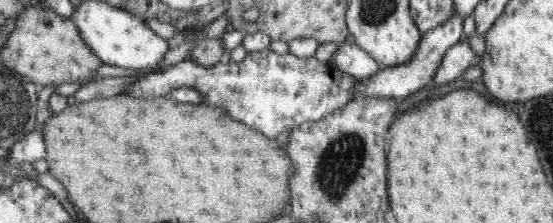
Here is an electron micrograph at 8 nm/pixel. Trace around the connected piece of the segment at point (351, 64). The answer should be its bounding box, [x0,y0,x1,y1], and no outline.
[330,44,384,79]

